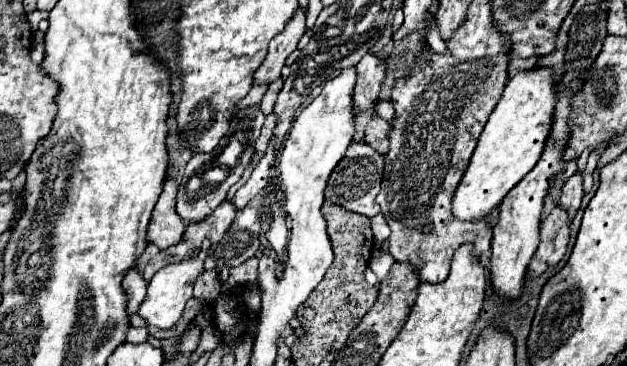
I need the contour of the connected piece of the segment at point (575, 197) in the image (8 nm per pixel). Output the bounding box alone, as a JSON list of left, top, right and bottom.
[560,171,582,217]

